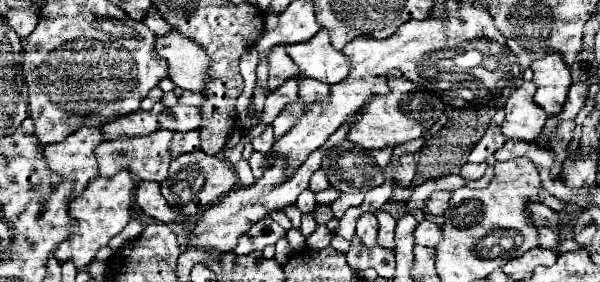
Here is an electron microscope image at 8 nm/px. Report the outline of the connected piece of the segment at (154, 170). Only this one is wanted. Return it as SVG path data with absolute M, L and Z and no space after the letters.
M156 130L150 136L138 136L138 138L120 138L112 142L104 142L96 146L96 158L100 164L100 176L108 178L114 176L116 172L128 170L132 172L138 180L152 180L152 182L164 182L168 176L168 166L170 166L170 152L168 144L172 140L174 132L168 130Z

